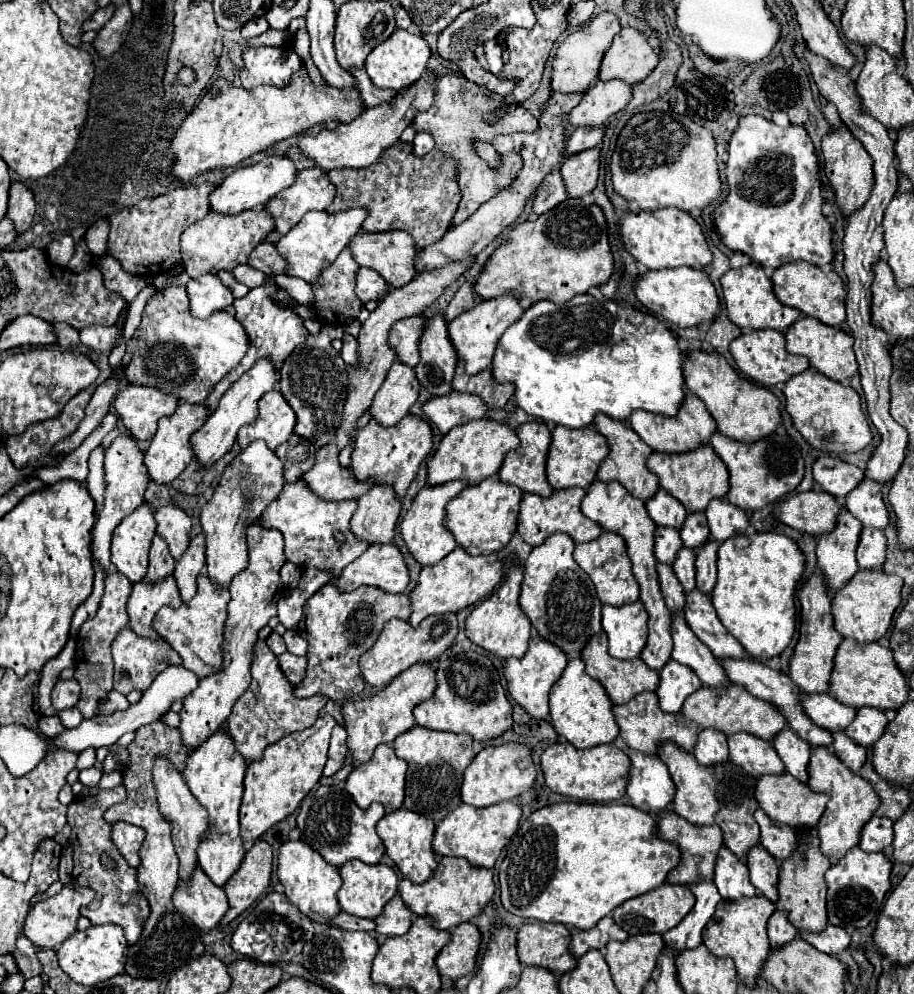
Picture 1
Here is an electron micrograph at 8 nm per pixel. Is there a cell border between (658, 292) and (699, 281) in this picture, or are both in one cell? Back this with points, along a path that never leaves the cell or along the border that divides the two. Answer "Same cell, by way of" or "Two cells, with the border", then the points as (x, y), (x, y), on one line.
Same cell, by way of (680, 294)

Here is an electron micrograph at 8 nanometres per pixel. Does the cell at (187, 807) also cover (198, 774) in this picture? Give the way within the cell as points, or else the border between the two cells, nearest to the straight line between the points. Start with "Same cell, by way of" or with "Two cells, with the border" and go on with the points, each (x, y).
Two cells, with the border (182, 772), (187, 787), (191, 790), (194, 798), (197, 799), (199, 805), (205, 808), (208, 818), (207, 832), (201, 837), (197, 847), (198, 864)

